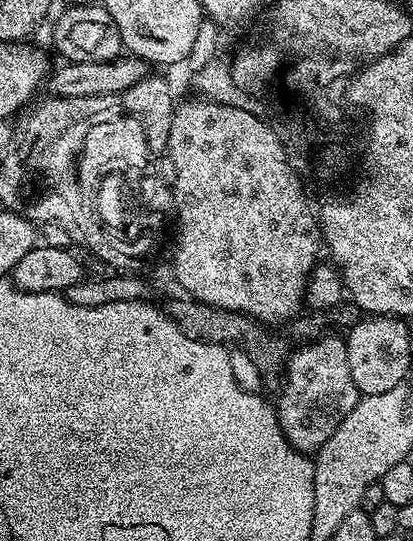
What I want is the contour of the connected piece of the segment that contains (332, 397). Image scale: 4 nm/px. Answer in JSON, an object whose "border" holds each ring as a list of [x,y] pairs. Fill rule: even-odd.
{"border":[[[322,335],[303,344],[294,352],[286,373],[286,383],[276,399],[275,411],[285,439],[297,451],[313,454],[322,447],[332,433],[358,404],[362,397],[352,379],[348,366],[345,340],[341,336]]]}

